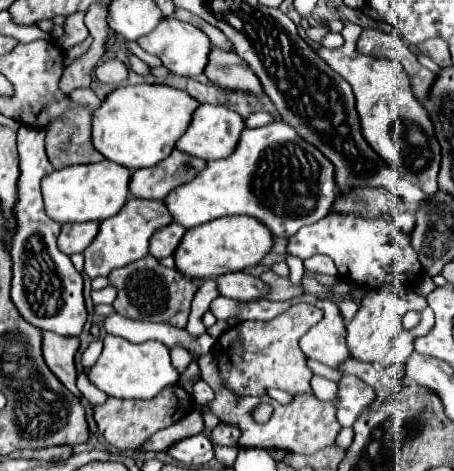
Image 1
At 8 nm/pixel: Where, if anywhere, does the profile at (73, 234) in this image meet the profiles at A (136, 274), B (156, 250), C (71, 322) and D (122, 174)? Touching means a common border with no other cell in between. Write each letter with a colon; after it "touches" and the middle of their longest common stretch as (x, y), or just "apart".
A: apart
B: apart
C: touches (57, 245)
D: touches (81, 222)

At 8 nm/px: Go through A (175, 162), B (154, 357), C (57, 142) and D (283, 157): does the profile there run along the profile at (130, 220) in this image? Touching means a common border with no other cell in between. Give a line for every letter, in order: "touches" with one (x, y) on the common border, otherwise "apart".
A: touches (146, 198)
B: apart
C: apart
D: touches (167, 210)

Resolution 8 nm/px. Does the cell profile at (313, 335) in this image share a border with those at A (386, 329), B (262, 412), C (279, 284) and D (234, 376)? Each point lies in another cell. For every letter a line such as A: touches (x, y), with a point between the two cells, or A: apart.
A: touches (345, 341)
B: apart
C: touches (297, 296)
D: touches (311, 327)

